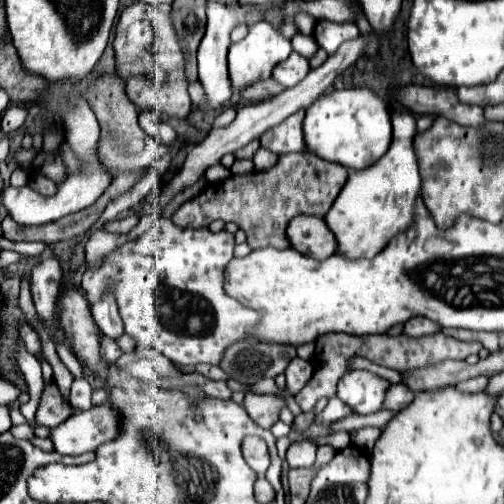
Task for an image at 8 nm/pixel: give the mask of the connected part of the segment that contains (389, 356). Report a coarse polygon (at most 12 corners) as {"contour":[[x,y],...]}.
{"contour":[[445,334],[317,340],[321,368],[295,396],[303,412],[333,398],[349,362],[409,372],[479,354],[481,342]]}

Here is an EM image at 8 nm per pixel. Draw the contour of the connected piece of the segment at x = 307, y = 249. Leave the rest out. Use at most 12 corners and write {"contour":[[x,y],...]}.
{"contour":[[295,216],[287,236],[315,260],[337,250],[335,234],[319,216]]}

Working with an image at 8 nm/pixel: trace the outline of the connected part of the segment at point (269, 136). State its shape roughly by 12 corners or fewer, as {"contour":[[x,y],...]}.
{"contour":[[297,110],[259,142],[275,154],[305,152],[303,118]]}

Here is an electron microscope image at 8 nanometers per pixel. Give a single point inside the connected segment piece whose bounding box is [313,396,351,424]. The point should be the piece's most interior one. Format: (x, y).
(334, 410)

